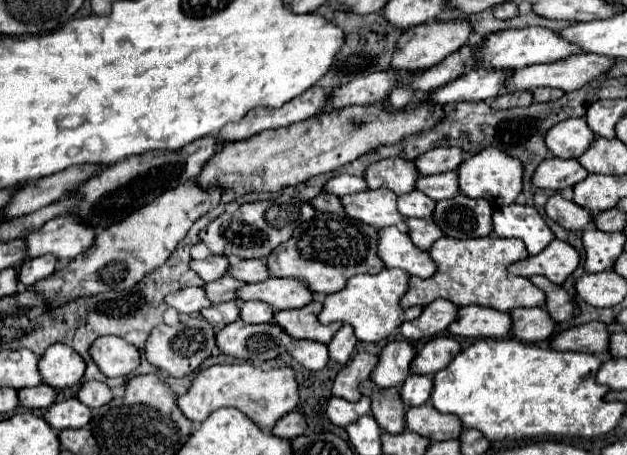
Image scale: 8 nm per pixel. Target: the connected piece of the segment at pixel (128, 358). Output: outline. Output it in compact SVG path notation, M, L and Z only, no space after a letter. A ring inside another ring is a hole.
M119 336L97 338L91 344L89 354L97 368L109 378L125 376L139 366L139 350Z

